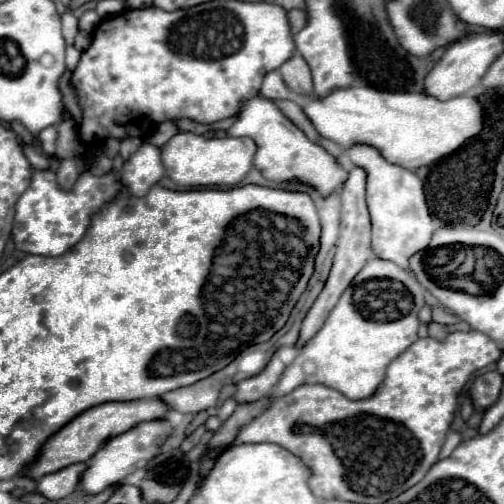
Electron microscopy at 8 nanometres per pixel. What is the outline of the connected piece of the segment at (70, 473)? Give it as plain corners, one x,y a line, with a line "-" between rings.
74,463
56,473
44,475
38,481
38,491
48,499
68,497
70,493
74,493
80,487
80,477
86,471
86,467
88,467
86,463

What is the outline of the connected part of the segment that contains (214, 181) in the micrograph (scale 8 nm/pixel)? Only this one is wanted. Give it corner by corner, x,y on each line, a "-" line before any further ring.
178,133
162,147
166,175
180,187
236,187
254,167
256,143
250,137
204,139
192,133

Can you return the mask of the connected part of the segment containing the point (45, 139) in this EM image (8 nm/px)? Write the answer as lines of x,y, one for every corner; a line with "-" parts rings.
46,127
40,131
40,141
46,153
54,153
54,141
56,141
56,127

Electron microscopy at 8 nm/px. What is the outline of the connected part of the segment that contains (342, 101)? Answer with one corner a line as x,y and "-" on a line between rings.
372,87
340,89
322,101
312,99
304,113
322,137
340,143
344,149
354,143
372,145
390,163
406,169
426,167
454,153
484,129
484,105
474,97
436,101
424,93
388,93

